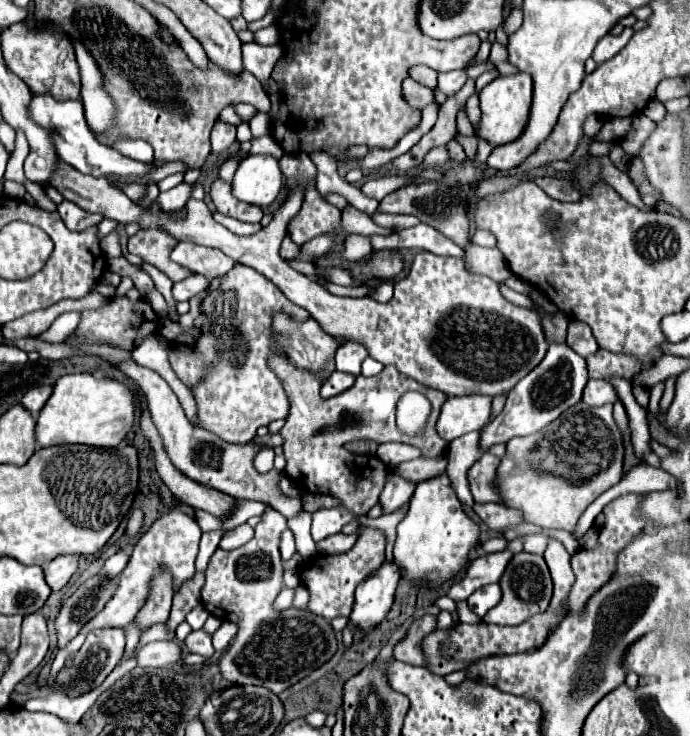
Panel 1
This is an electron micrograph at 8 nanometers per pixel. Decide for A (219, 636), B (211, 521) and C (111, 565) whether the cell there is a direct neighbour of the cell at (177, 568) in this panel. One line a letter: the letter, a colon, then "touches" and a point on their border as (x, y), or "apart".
A: apart
B: touches (198, 523)
C: touches (127, 562)

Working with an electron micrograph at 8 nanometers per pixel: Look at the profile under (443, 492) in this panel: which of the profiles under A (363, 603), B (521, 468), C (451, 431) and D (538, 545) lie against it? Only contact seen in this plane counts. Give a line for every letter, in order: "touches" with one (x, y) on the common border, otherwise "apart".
A: touches (397, 567)
B: apart
C: apart
D: apart

